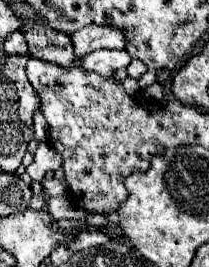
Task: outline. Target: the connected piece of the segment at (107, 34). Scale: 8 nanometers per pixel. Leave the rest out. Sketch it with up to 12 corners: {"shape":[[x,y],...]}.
{"shape":[[89,24],[73,32],[75,58],[123,50],[121,28]]}

